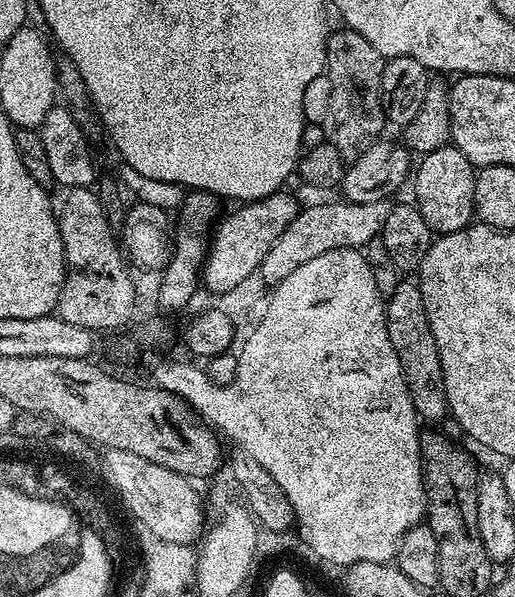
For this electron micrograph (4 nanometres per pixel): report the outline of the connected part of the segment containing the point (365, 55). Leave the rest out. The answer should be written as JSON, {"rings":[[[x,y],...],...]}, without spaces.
{"rings":[[[350,29],[332,30],[327,36],[327,65],[323,72],[313,81],[309,81],[309,89],[305,89],[303,114],[306,122],[317,125],[324,134],[326,142],[343,154],[344,160],[353,161],[371,148],[384,134],[385,116],[383,113],[383,94],[381,93],[381,77],[383,76],[383,55],[361,37],[361,33]]]}

